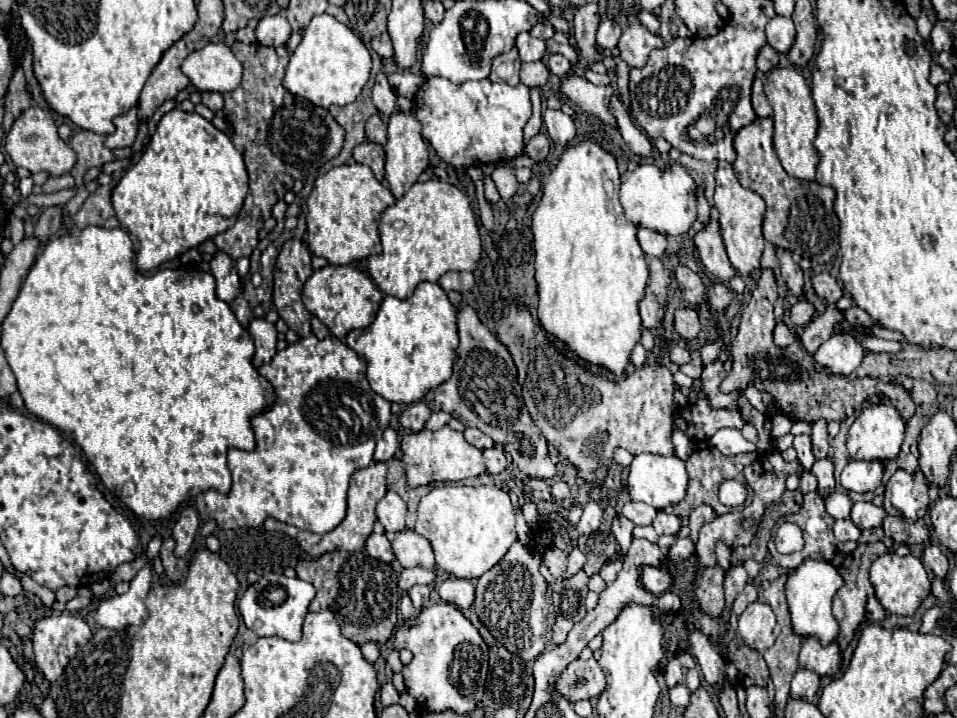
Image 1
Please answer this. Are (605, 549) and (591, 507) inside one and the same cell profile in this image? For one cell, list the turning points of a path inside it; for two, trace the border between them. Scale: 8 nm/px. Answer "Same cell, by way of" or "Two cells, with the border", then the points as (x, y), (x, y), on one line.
Two cells, with the border (577, 535), (587, 536), (599, 531), (603, 520), (605, 506)

